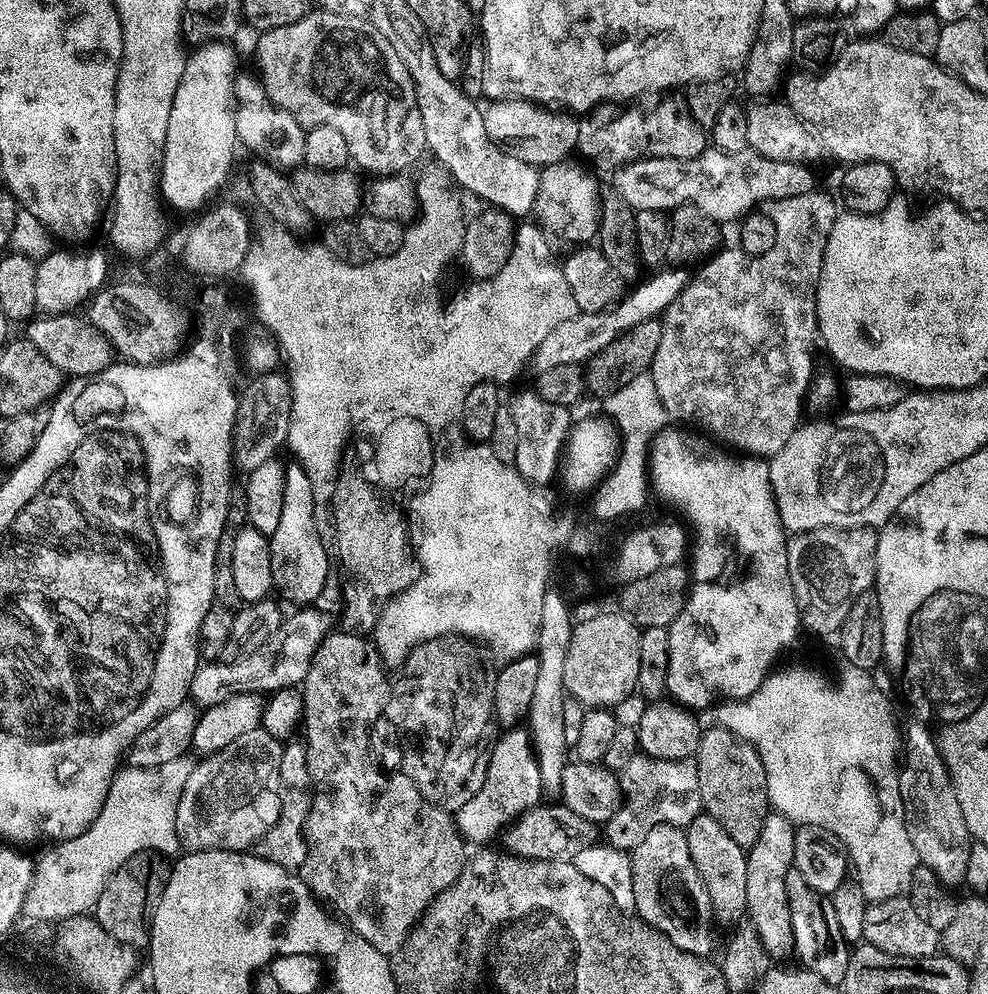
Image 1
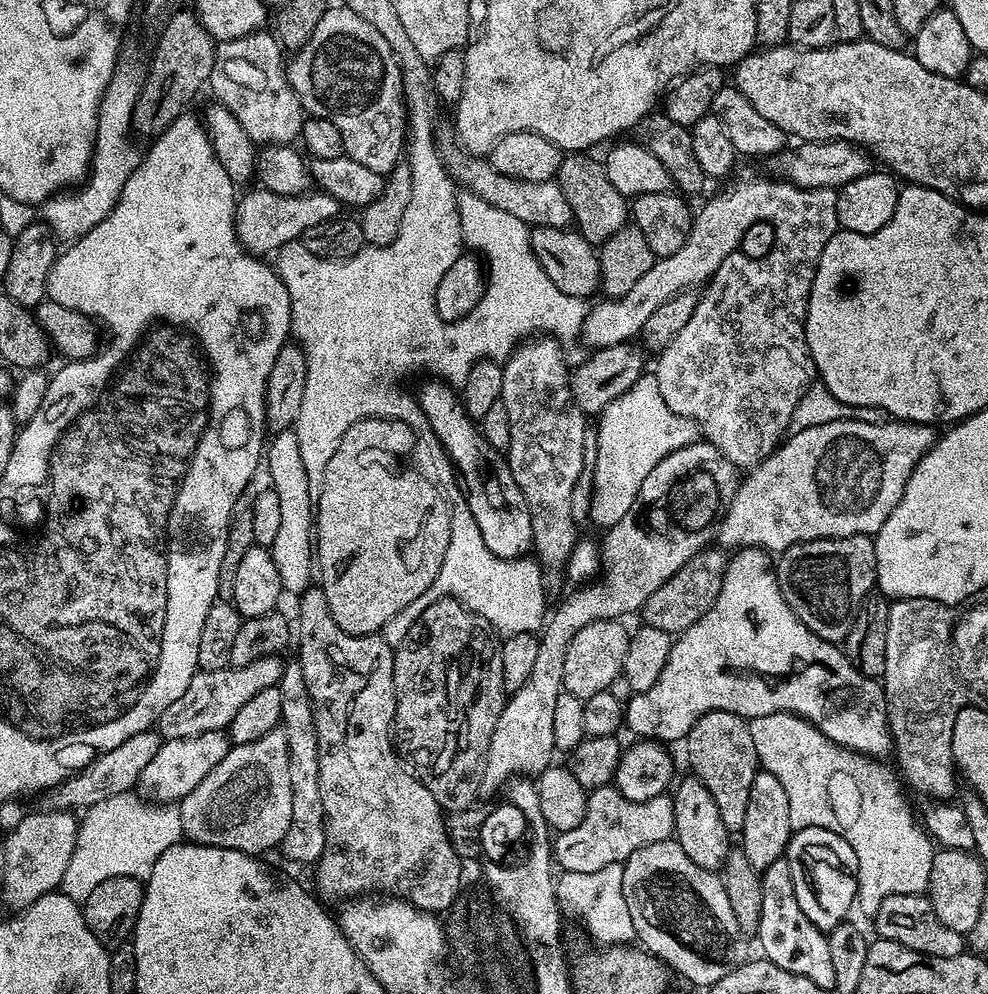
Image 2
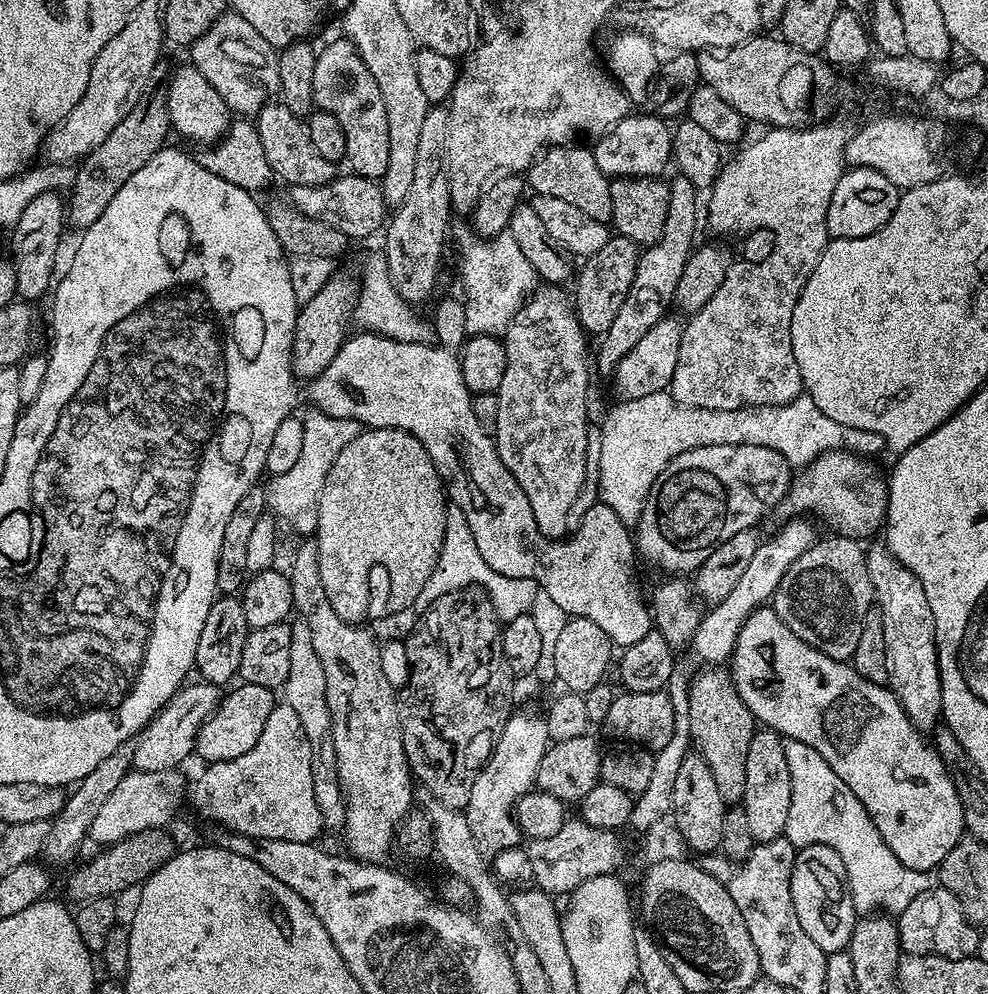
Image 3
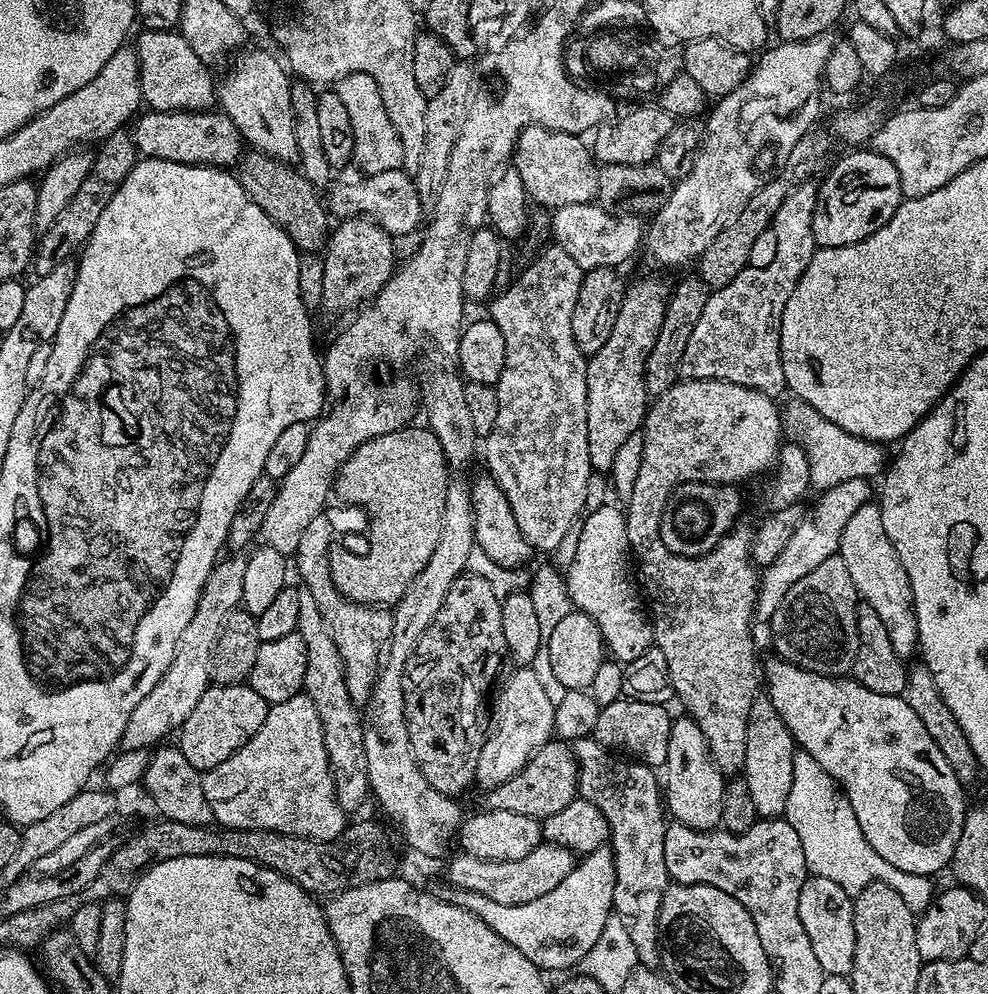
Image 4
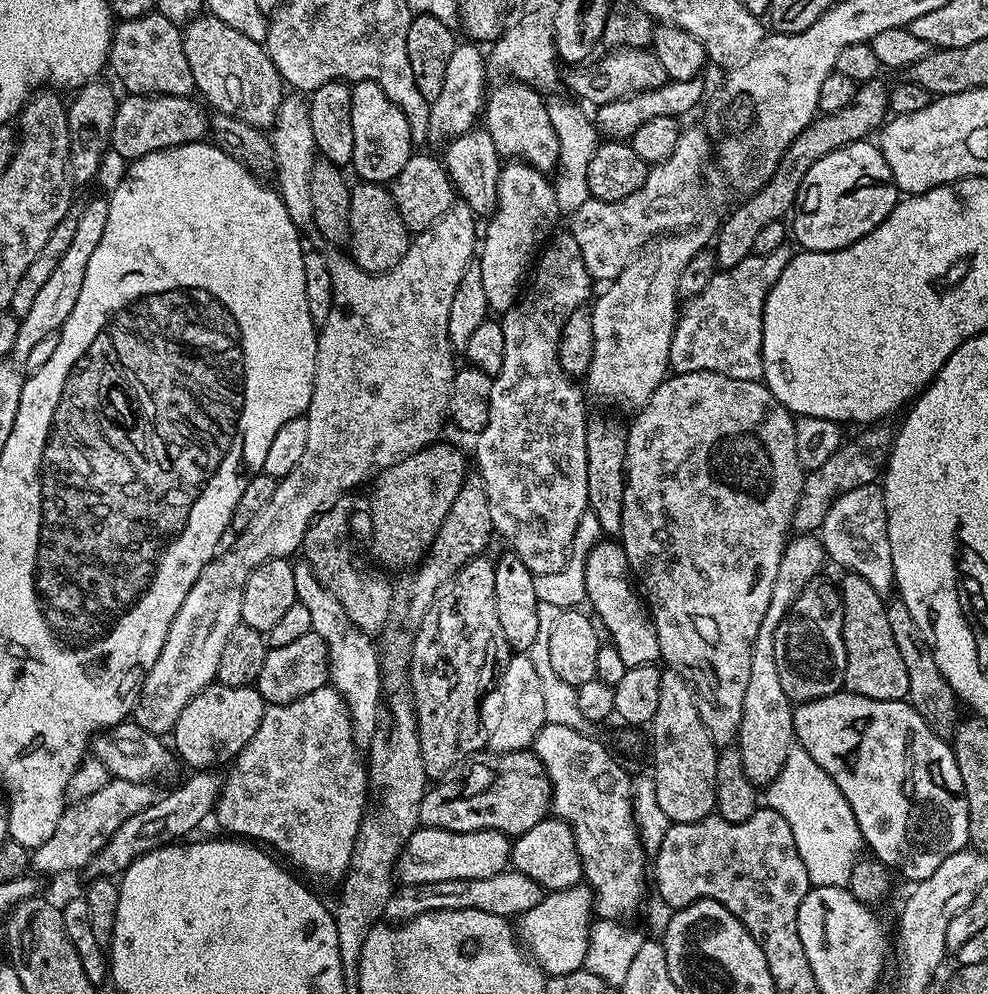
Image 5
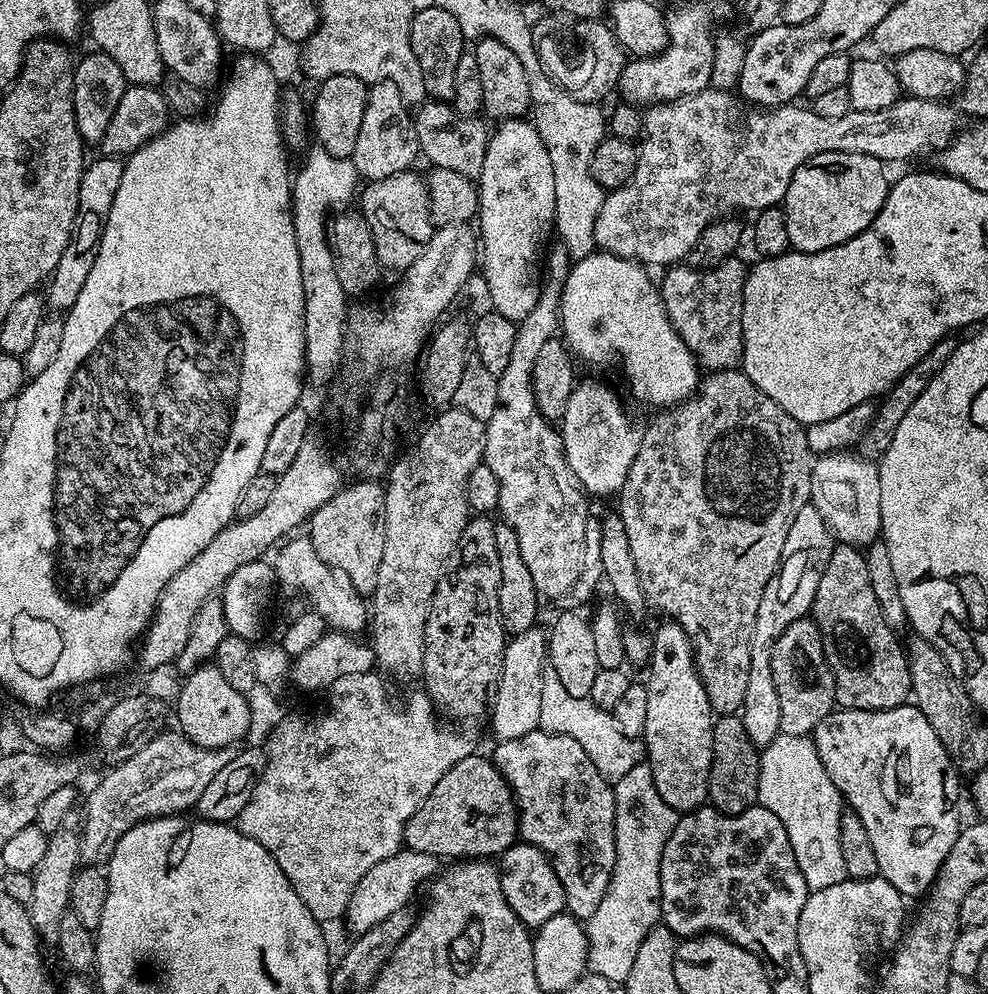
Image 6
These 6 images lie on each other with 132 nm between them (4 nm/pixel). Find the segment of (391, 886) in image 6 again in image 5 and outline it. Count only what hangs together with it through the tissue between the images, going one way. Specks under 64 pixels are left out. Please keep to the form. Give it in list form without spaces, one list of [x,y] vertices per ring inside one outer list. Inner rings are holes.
[[[437,828],[416,829],[396,860],[395,879],[401,885],[450,882],[450,878],[494,878],[512,859],[512,840],[498,830],[451,832]]]

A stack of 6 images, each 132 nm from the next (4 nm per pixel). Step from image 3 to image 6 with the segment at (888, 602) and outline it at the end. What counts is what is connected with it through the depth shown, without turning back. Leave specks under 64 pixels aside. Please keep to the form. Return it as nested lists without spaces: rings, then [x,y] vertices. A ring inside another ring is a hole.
[[[831,452],[828,456],[819,457],[813,463],[810,474],[810,503],[816,507],[818,514],[826,522],[826,526],[832,531],[833,537],[841,544],[853,546],[867,546],[875,540],[881,539],[880,527],[882,526],[882,482],[880,481],[879,467],[871,459],[859,454],[847,452]]]

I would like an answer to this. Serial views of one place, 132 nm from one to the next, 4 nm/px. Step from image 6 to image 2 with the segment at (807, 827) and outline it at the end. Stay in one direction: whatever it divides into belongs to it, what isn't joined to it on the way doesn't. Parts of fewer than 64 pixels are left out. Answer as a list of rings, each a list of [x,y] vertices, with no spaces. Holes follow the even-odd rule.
[[[793,712],[766,714],[762,718],[754,718],[748,721],[748,729],[750,738],[754,741],[759,767],[774,774],[774,778],[778,778],[778,782],[782,782],[782,787],[786,789],[786,798],[790,798],[792,829],[818,826],[822,830],[833,831],[844,838],[854,850],[857,859],[855,875],[858,908],[861,908],[868,918],[875,917],[878,906],[882,906],[887,896],[919,896],[927,893],[934,841],[918,823],[917,817],[916,820],[912,817],[912,810],[900,793],[901,781],[894,775],[891,767],[888,769],[884,762],[863,752],[853,752],[850,748],[843,748],[841,744],[830,742],[826,734],[822,734],[811,722],[802,716],[794,715]]]

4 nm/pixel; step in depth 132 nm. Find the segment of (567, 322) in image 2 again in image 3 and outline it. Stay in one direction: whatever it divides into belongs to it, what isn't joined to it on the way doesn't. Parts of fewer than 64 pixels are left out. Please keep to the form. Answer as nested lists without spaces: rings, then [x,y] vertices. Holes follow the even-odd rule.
[[[471,227],[455,229],[456,248],[460,251],[460,284],[464,287],[462,303],[465,310],[466,330],[468,336],[500,336],[507,332],[508,324],[514,318],[517,310],[524,307],[524,301],[533,295],[538,288],[538,277],[534,266],[522,254],[518,242],[508,231],[502,231],[491,238],[481,238]]]

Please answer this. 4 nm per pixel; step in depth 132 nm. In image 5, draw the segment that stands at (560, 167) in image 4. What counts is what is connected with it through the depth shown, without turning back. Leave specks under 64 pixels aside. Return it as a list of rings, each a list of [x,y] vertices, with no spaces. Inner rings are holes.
[[[504,82],[501,88],[487,93],[482,109],[482,126],[490,134],[501,158],[515,158],[548,174],[559,165],[558,134],[550,126],[550,114],[543,96],[537,89],[519,82]]]

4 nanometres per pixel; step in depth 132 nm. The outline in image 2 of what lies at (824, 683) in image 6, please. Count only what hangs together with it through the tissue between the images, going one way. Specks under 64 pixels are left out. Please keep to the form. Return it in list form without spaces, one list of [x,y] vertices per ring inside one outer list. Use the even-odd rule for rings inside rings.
[[[840,536],[837,540],[802,542],[779,553],[774,567],[782,598],[786,598],[790,610],[798,614],[800,621],[823,640],[843,642],[856,621],[856,612],[869,599],[876,582],[876,541],[872,536]]]

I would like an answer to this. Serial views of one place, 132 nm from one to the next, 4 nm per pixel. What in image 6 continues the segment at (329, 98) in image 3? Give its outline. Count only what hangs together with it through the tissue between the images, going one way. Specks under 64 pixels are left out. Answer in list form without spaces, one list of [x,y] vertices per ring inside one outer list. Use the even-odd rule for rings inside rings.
[[[383,80],[371,85],[368,90],[366,114],[362,114],[362,127],[358,130],[358,143],[350,157],[357,173],[365,181],[390,178],[390,174],[407,172],[421,155],[420,143],[416,137],[416,121],[410,106],[402,98],[394,82]]]

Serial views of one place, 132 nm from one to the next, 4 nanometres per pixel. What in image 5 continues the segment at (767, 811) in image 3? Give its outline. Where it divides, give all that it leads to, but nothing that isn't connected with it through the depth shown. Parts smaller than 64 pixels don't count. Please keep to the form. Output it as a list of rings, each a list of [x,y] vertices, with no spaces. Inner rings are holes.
[[[796,534],[784,545],[784,552],[778,562],[778,578],[774,578],[774,590],[770,593],[770,606],[766,606],[766,614],[762,614],[762,626],[758,626],[758,638],[754,638],[754,646],[750,654],[750,678],[746,685],[746,698],[742,701],[742,722],[736,735],[734,744],[742,754],[742,766],[746,770],[746,778],[757,786],[767,786],[782,774],[782,766],[786,764],[786,754],[794,746],[792,735],[792,709],[793,701],[789,700],[786,690],[782,690],[782,681],[778,679],[778,665],[774,662],[774,634],[782,622],[782,618],[794,606],[798,594],[807,584],[813,583],[816,576],[826,565],[824,543],[816,534]]]

